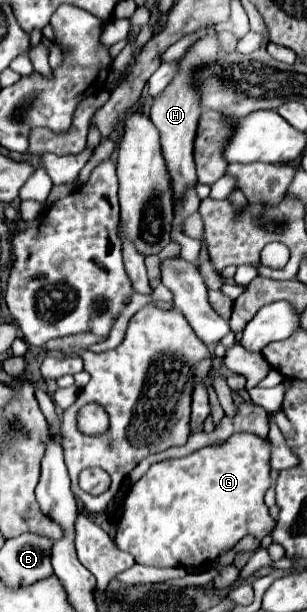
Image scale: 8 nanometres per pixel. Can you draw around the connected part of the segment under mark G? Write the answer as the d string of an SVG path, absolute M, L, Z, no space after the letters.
M238 432L220 446L206 446L186 458L152 464L126 494L124 512L114 538L116 546L132 554L136 564L142 566L194 568L204 562L214 562L220 552L230 552L244 536L254 536L262 542L262 538L268 536L276 524L264 504L264 494L272 486L270 454L272 444L268 438L252 432Z

